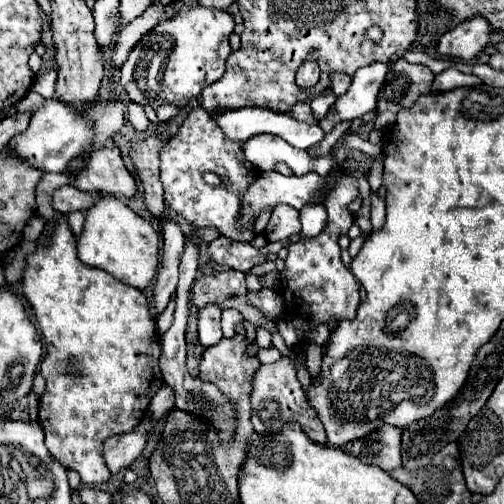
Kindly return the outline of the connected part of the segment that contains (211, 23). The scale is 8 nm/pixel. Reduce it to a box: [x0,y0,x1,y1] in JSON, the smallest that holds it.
[120,4,234,108]

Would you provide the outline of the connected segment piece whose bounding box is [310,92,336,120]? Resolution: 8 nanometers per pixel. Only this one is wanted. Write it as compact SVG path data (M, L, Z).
M330 92L330 94L324 94L324 96L316 96L312 102L310 102L310 108L312 108L312 114L316 120L322 120L326 116L326 112L330 110L330 106L334 104L336 96Z

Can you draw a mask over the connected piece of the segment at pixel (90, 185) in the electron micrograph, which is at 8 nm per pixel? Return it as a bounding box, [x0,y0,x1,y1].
[72,146,138,198]

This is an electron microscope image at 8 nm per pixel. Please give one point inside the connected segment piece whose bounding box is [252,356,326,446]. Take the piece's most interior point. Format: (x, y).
(277, 398)

